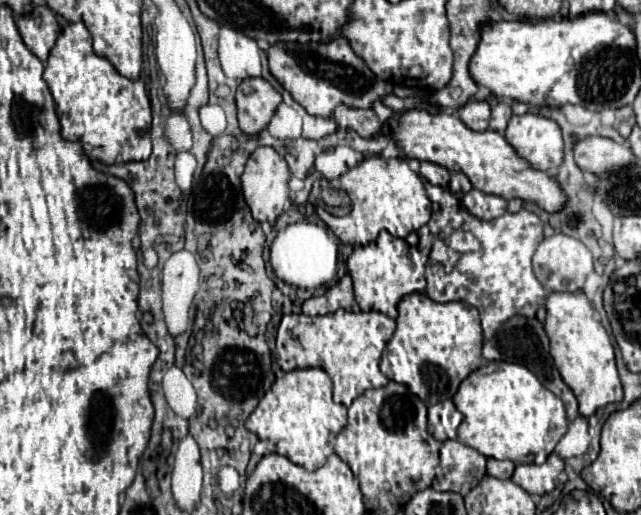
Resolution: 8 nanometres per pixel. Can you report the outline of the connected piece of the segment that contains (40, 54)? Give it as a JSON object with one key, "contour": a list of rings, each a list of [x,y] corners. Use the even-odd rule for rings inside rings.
{"contour":[[[35,6],[33,14],[17,20],[17,28],[25,46],[41,62],[47,62],[47,56],[59,36],[59,24],[53,10],[47,6]]]}

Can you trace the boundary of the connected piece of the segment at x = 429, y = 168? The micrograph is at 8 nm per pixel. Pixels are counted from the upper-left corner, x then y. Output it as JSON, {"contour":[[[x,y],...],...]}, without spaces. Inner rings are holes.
{"contour":[[[421,162],[421,168],[419,168],[419,174],[429,180],[433,186],[441,186],[443,190],[449,188],[449,172],[447,168],[439,166],[439,164],[433,164],[433,162]]]}

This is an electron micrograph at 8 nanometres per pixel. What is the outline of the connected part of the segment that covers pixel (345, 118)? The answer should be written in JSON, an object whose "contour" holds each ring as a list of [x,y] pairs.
{"contour":[[[339,104],[333,112],[333,118],[335,118],[339,128],[355,130],[363,138],[375,136],[381,128],[381,122],[371,108],[363,110],[363,108],[349,108],[345,104]]]}

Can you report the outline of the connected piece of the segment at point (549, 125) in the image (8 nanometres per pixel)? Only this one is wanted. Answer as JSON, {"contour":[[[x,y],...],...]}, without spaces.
{"contour":[[[529,112],[523,116],[511,116],[505,138],[515,148],[517,156],[527,160],[535,170],[553,172],[563,160],[561,130],[549,118]]]}

